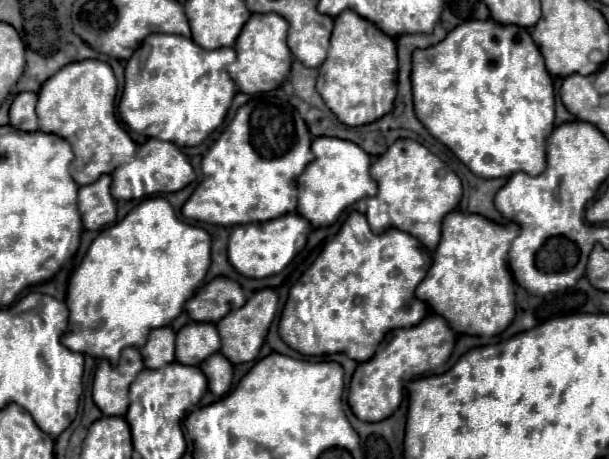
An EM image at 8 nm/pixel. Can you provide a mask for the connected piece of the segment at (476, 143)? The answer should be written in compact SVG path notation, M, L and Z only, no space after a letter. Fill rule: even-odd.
M470 20L460 26L456 26L440 44L426 48L426 50L416 50L412 56L412 100L414 100L414 112L416 118L426 126L426 130L446 144L476 176L480 178L506 178L512 176L514 172L526 172L532 176L538 176L546 168L546 138L554 130L554 88L552 88L552 78L544 68L544 58L530 38L530 34L524 28L518 26L500 26L498 22L488 20Z

